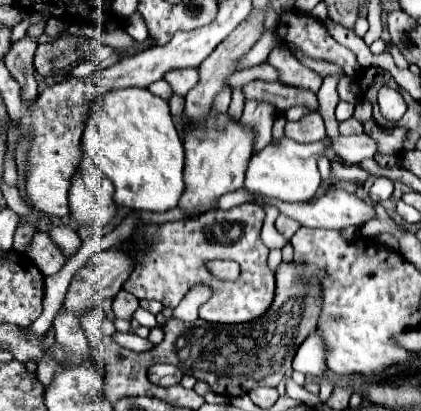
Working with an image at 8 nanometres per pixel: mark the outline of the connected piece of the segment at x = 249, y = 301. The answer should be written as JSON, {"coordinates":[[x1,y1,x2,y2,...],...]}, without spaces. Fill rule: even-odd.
{"coordinates":[[246,202,230,210,208,210,196,218,192,216,164,224,138,224,134,232,122,240,124,248,136,260,136,266,122,288,138,300,158,300,166,308,176,308,190,288,208,284,212,288,212,298,200,306,202,320,240,324,258,318,270,306,274,294,274,272,266,264,268,248,260,240,264,216,266,212,262,206],[214,258,236,260,240,264,238,280,222,282,210,276,204,262]]}

